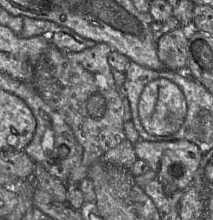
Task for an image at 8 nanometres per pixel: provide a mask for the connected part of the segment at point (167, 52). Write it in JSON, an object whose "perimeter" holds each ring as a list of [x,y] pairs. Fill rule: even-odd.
{"perimeter":[[[183,28],[172,30],[156,40],[157,55],[167,70],[185,72],[188,38]]]}

